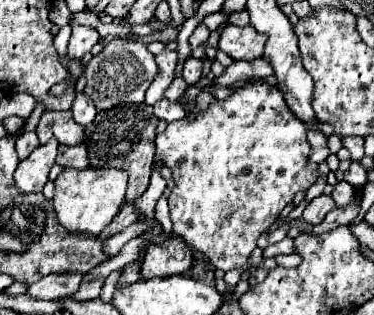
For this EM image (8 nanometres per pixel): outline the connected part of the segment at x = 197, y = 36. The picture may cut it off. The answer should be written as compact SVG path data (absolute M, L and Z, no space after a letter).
M197 25L197 29L193 31L193 35L189 37L189 45L191 45L191 49L195 49L195 47L199 47L201 43L205 43L207 39L209 39L209 35L211 35L211 29L207 27L207 25Z

